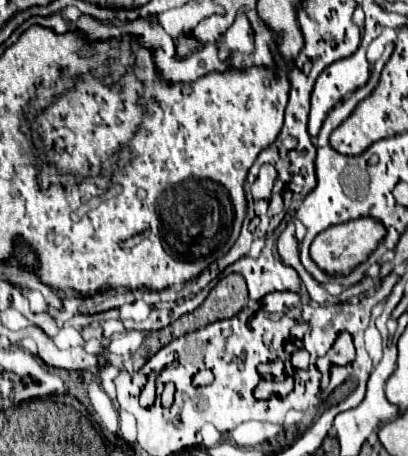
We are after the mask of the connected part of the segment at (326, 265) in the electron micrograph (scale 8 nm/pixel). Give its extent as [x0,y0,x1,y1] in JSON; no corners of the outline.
[311,218,385,276]

